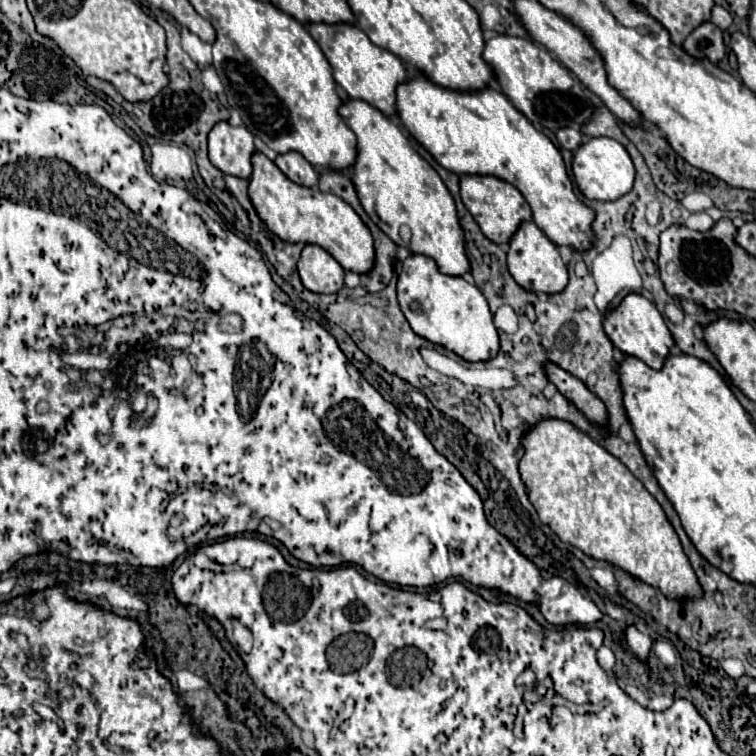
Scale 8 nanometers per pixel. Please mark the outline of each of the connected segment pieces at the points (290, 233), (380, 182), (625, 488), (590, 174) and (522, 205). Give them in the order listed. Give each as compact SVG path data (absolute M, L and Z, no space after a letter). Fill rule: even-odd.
M259 150L257 154L253 154L253 174L249 178L247 194L259 218L281 240L317 244L327 250L345 270L353 270L357 274L369 272L373 268L373 236L369 228L361 222L361 218L355 214L355 210L335 194L321 192L319 188L305 188L291 182Z
M349 98L339 106L339 114L357 138L357 160L347 168L357 186L363 210L369 218L399 246L415 254L425 254L435 260L437 268L449 276L469 272L469 260L463 246L463 230L459 226L455 202L439 178L439 174L413 150L399 124L389 120L381 110L365 100ZM407 224L413 232L409 244L399 236L399 228Z
M545 418L533 424L521 436L523 456L519 460L519 474L527 488L527 496L535 506L537 514L541 512L541 522L547 524L563 542L573 544L583 554L603 560L607 564L619 566L633 578L659 588L667 598L699 598L701 584L689 564L683 546L667 520L659 502L647 492L647 488L629 472L629 468L607 452L599 442L589 434L579 430L567 420Z
M605 136L589 138L575 150L571 160L571 172L579 190L589 200L617 200L633 188L635 180L635 168L627 150L617 140Z
M465 174L461 176L461 200L465 204L465 208L471 212L471 216L475 218L475 222L479 224L481 232L497 244L509 242L511 236L515 234L515 230L519 228L521 222L531 220L531 208L525 202L525 198L521 196L521 192L495 176L479 176L479 174Z

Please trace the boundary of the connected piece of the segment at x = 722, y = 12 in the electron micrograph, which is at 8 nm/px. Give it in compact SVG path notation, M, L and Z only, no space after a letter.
M715 5L711 11L711 22L720 28L722 31L726 31L733 22L732 15L719 5Z

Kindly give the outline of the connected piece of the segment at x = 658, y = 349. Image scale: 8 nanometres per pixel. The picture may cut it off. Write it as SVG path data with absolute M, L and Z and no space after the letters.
M631 292L627 294L617 308L609 310L609 314L603 316L603 328L605 334L609 336L609 340L623 352L629 356L635 356L639 360L643 360L647 366L659 370L673 346L673 336L667 330L667 324L661 316L661 312L655 308L655 304L645 298L643 294Z

